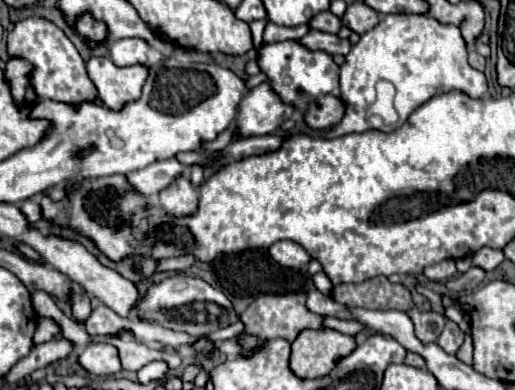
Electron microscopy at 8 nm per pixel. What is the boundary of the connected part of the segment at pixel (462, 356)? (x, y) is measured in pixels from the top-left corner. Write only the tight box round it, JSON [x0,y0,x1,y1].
[456,334,473,365]

